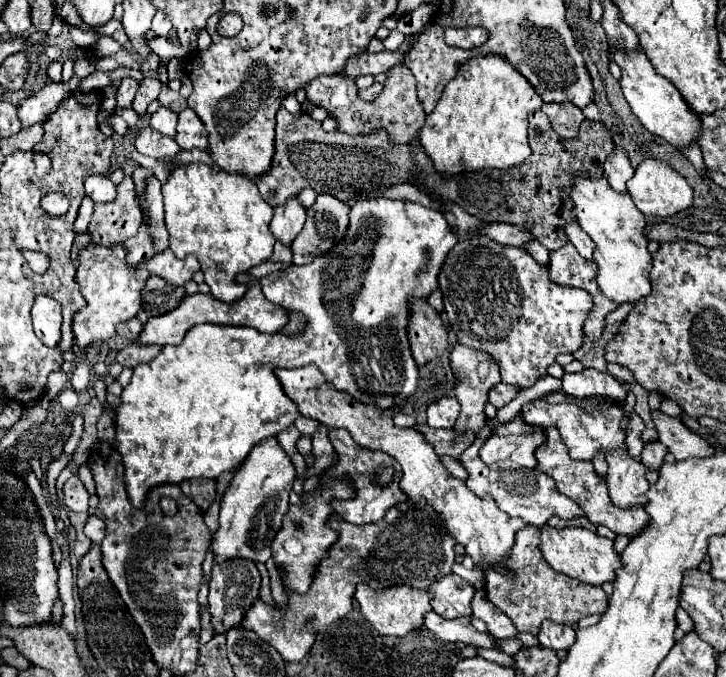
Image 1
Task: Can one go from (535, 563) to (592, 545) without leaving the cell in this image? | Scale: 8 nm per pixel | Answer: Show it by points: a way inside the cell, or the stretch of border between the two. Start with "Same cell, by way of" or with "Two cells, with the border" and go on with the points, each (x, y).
Two cells, with the border (540, 533), (538, 549), (543, 558), (545, 558), (546, 563), (549, 563), (550, 567), (554, 568), (554, 571), (562, 572), (562, 575), (577, 579)

